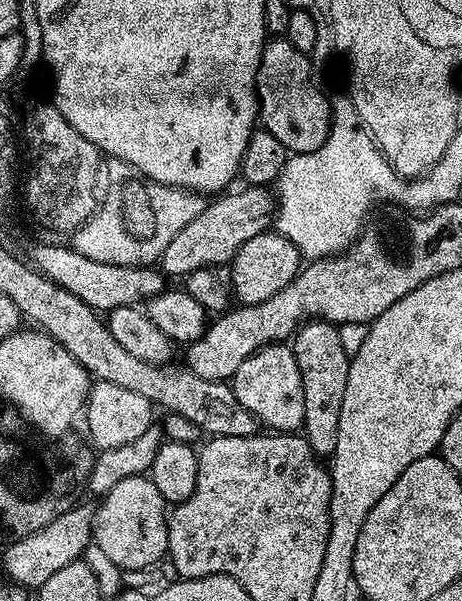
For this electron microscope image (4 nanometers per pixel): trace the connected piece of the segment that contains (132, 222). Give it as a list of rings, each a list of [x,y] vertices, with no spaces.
[[[109,160],[106,165],[106,181],[107,177],[108,190],[105,193],[103,190],[102,200],[97,204],[92,218],[70,237],[71,248],[86,255],[86,259],[94,259],[98,263],[151,266],[159,262],[166,247],[170,247],[170,239],[174,239],[174,235],[178,235],[178,231],[182,231],[186,223],[191,223],[196,216],[202,215],[206,204],[205,198],[199,192],[151,181],[145,173],[138,172],[125,161]]]

